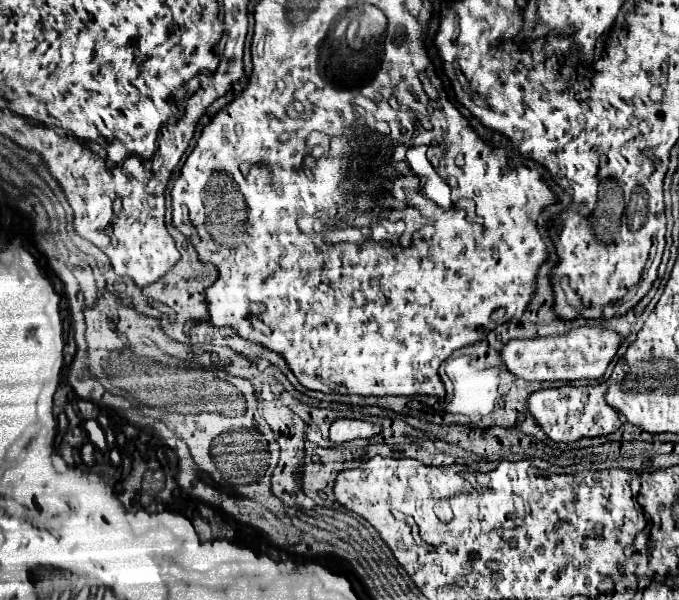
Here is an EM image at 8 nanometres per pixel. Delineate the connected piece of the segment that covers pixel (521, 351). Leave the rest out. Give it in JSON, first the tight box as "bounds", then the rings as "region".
{"bounds":[500,328,622,380],"region":[[[576,328],[566,334],[532,338],[532,340],[510,340],[502,346],[500,358],[508,372],[524,380],[582,380],[602,378],[606,366],[614,358],[622,338],[612,330],[602,328]]]}

